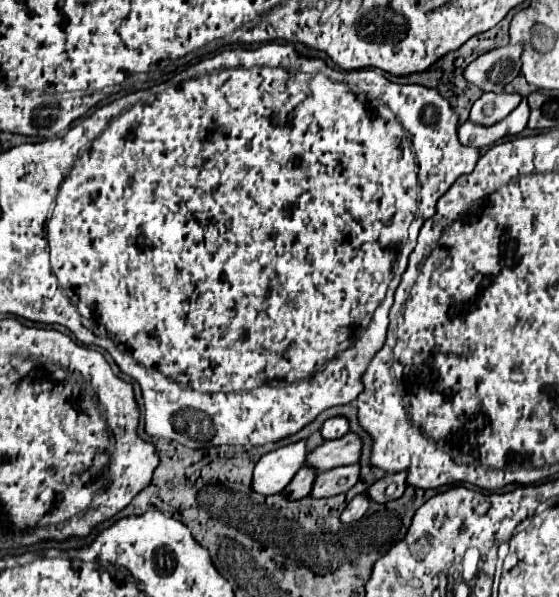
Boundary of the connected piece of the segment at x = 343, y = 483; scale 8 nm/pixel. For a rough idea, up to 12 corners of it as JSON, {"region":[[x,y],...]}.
{"region":[[360,465],[322,471],[312,497],[346,493],[360,479]]}

